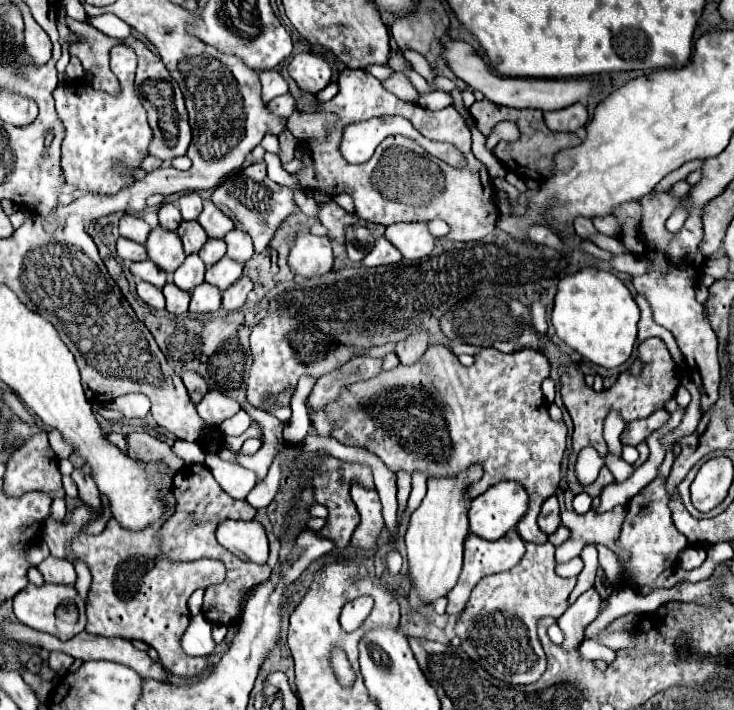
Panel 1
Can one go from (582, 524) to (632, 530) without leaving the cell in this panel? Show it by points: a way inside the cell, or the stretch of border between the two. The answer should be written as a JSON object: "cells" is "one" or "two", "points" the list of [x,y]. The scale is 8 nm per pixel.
{"cells":"two","points":[[622,565],[630,561],[630,553],[618,546],[627,507]]}

